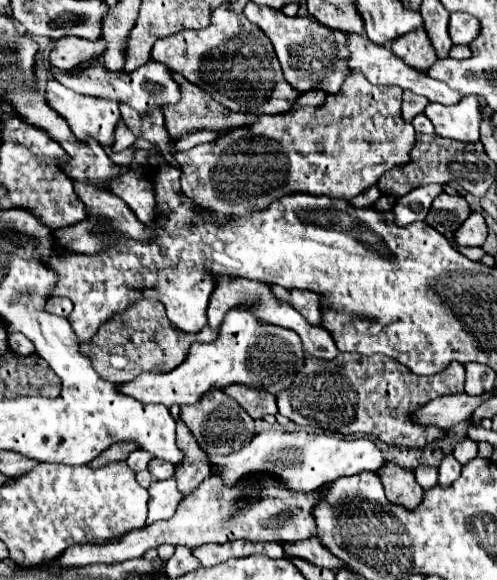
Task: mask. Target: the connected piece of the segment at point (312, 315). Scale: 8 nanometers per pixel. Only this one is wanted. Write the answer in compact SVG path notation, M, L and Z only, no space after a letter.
M270 285L270 291L278 301L284 301L292 305L296 311L300 311L310 325L322 325L324 313L322 313L322 297L318 293L302 289L284 289L278 285Z

